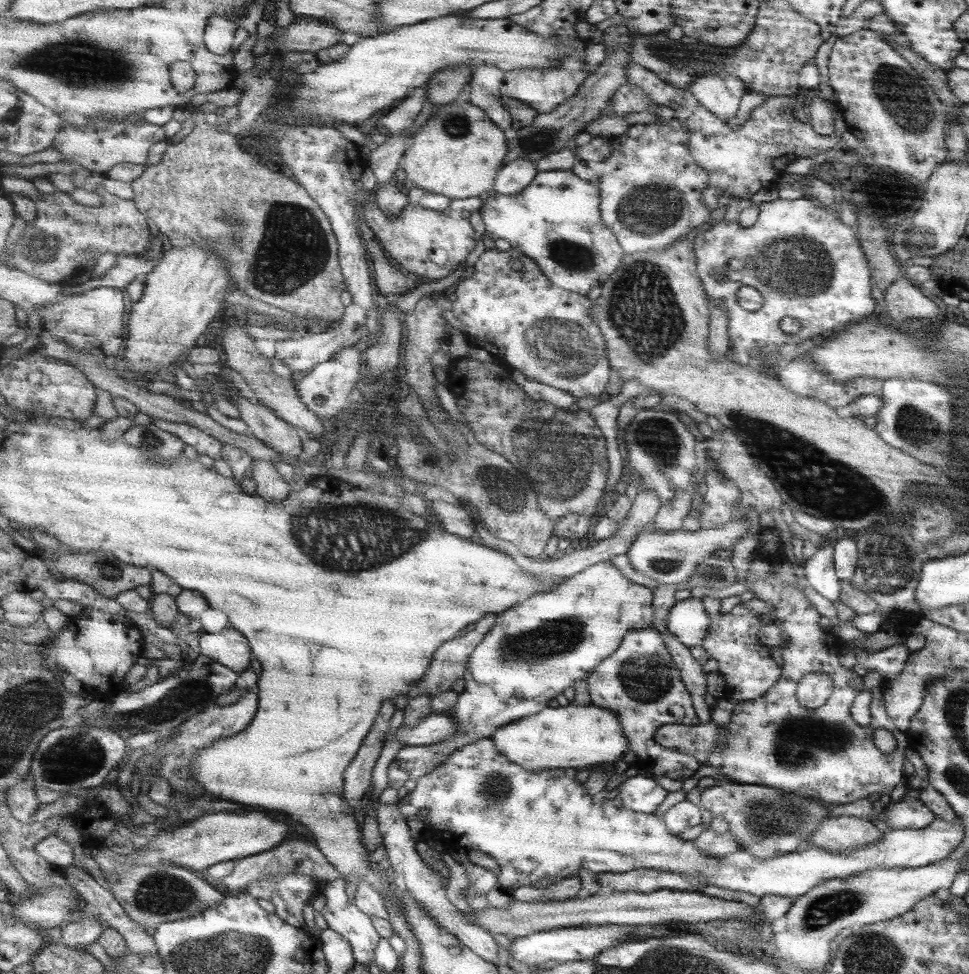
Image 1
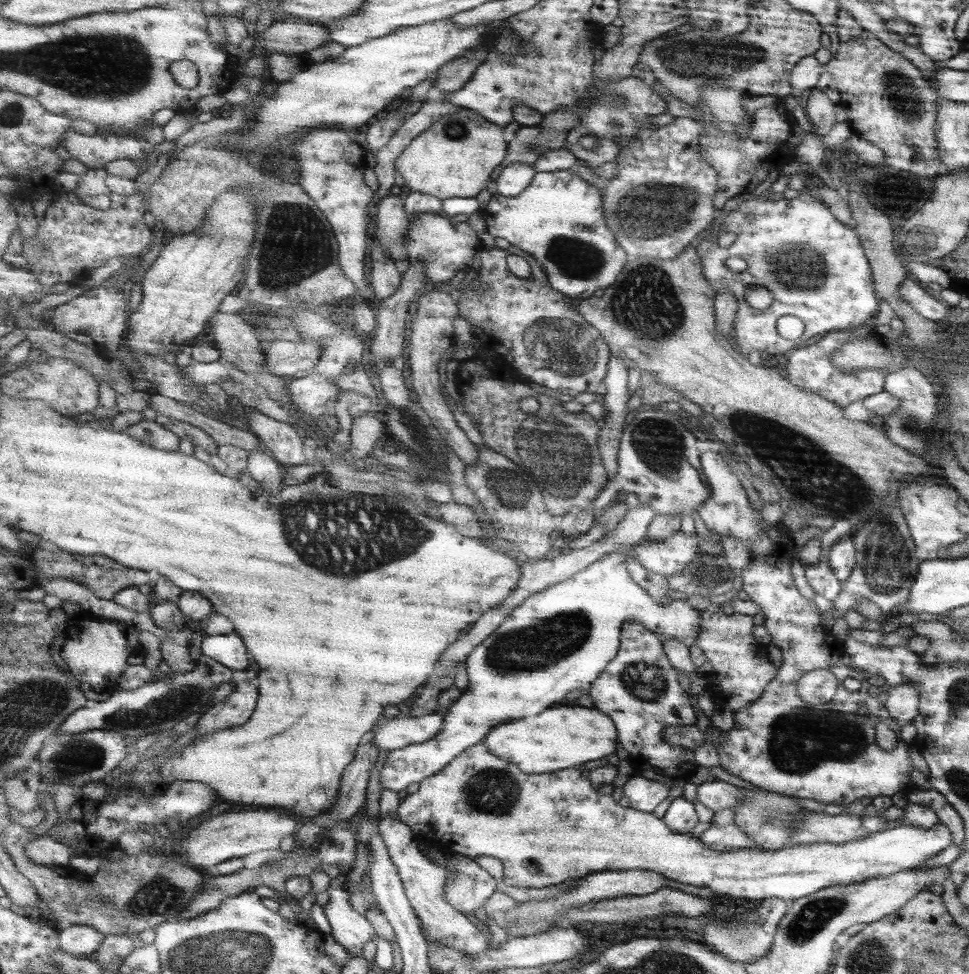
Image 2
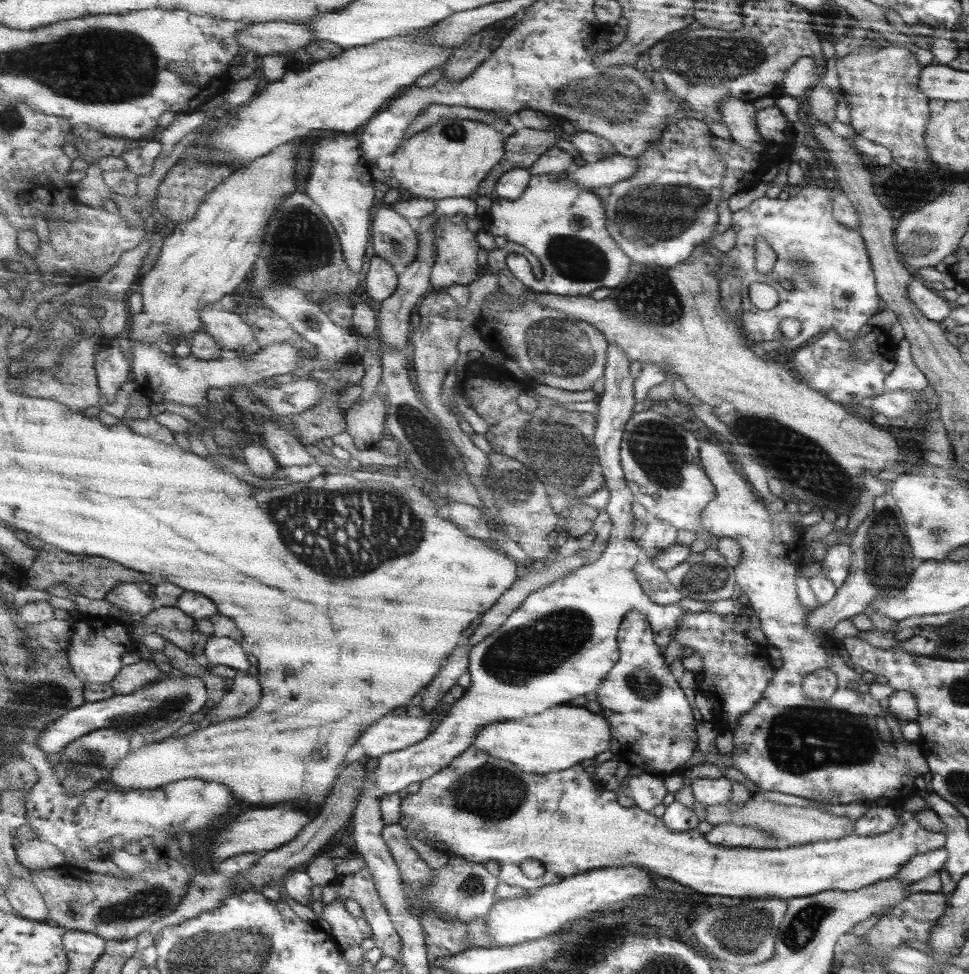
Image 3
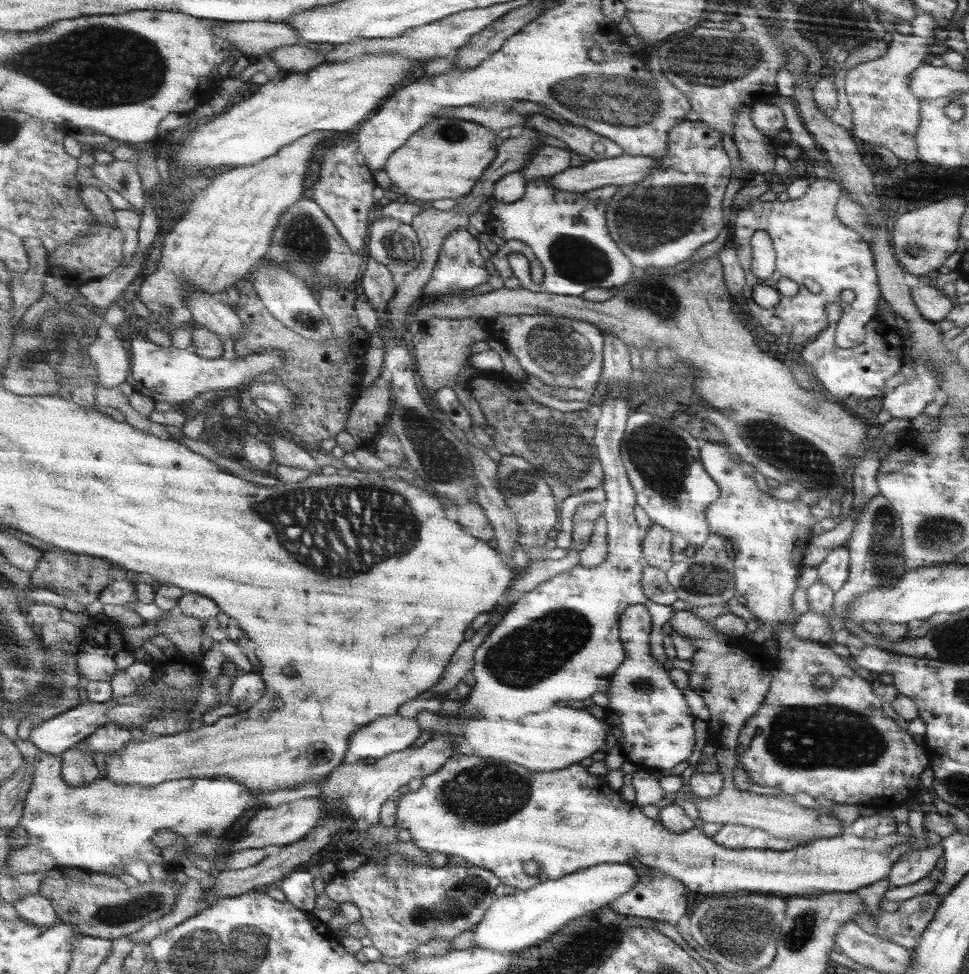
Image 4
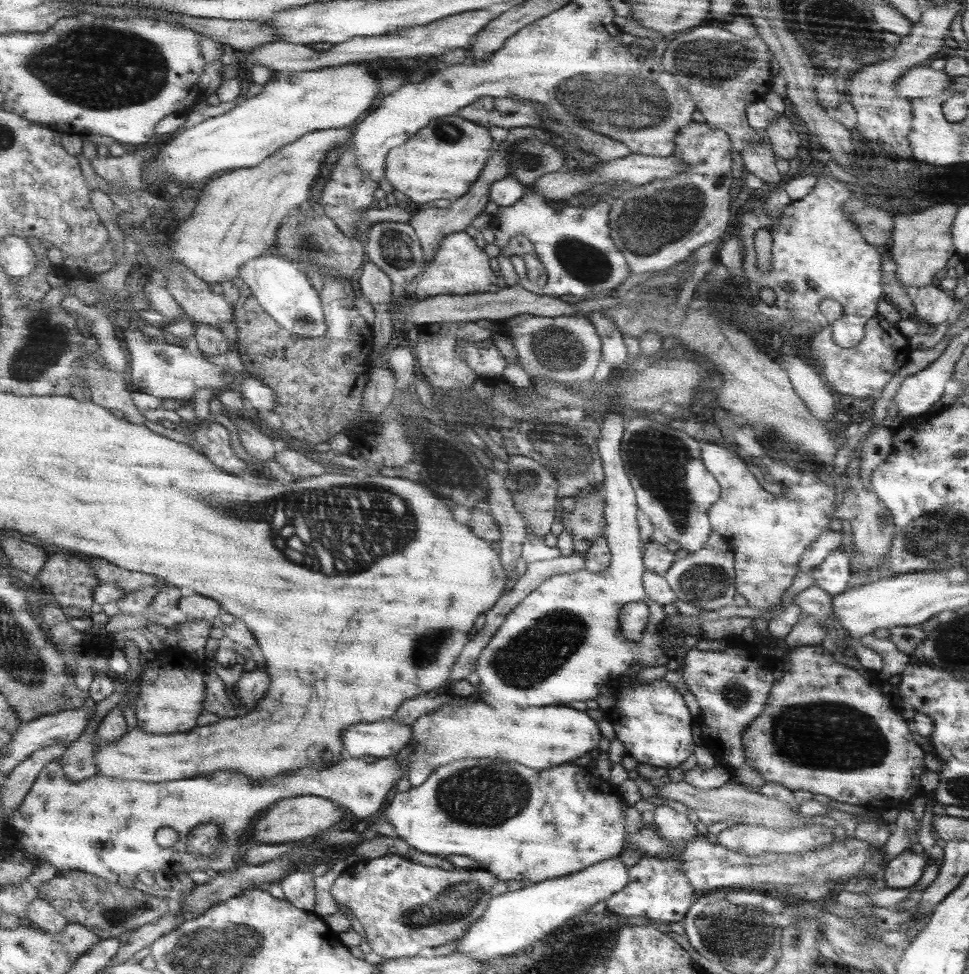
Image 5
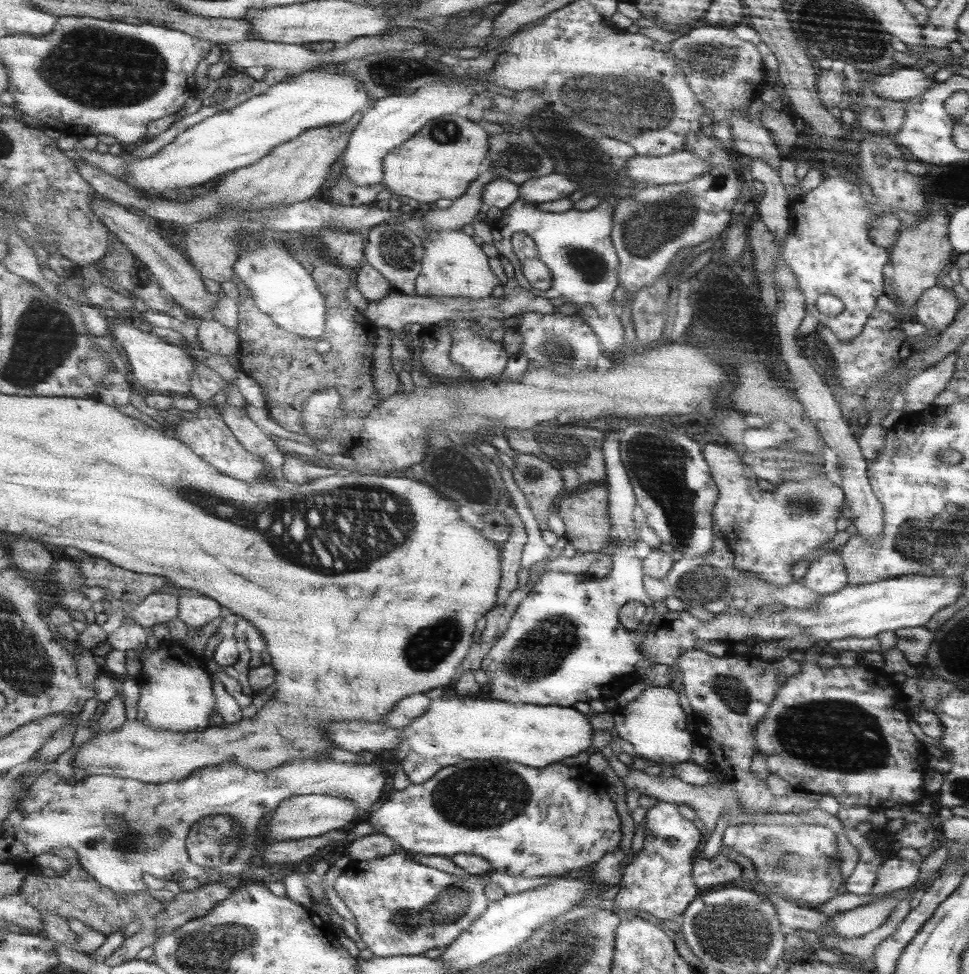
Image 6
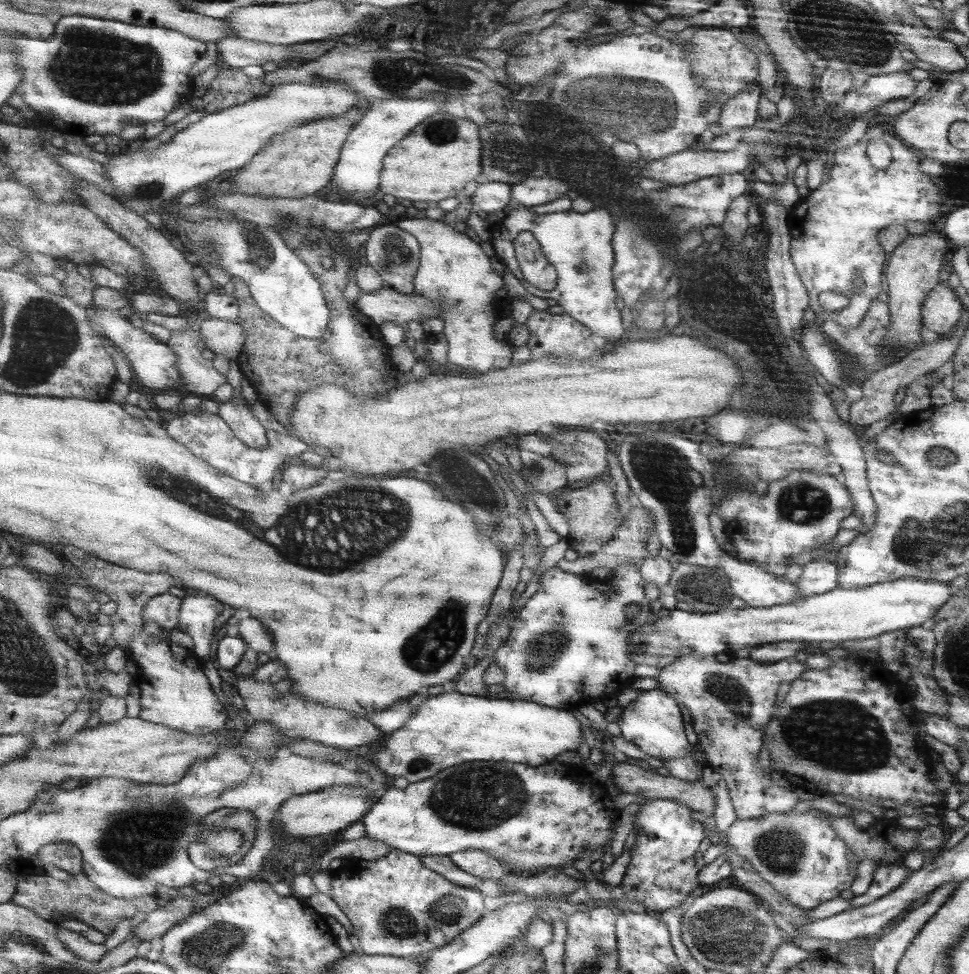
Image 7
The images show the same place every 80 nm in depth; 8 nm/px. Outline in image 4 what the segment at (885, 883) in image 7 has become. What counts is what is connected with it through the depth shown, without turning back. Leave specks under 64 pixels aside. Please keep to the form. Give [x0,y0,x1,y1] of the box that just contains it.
[886,847,941,888]

